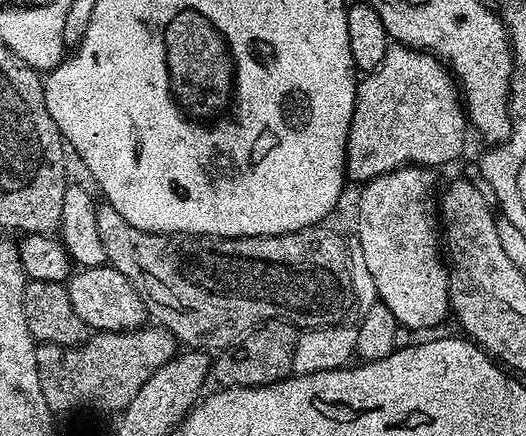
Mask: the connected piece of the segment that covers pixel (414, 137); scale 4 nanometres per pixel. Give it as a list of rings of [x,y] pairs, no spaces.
[[[397,42],[391,43],[389,50],[386,51],[384,58],[380,61],[380,66],[376,66],[371,72],[365,73],[358,80],[358,93],[354,99],[354,113],[352,114],[350,133],[346,143],[346,175],[351,181],[365,182],[374,180],[377,176],[394,172],[398,168],[421,166],[431,170],[438,170],[441,164],[450,164],[461,154],[462,147],[466,144],[466,132],[468,133],[468,116],[464,111],[463,101],[460,99],[460,89],[453,75],[448,71],[447,65],[431,53],[420,52],[416,48],[408,48],[405,44]]]

